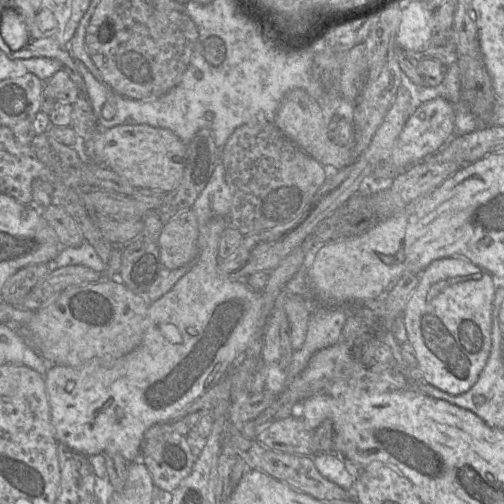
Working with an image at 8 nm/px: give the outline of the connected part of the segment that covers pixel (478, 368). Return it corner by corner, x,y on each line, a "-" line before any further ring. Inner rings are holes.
459,257
431,262
407,301
402,319
425,381
451,394
470,390
485,367
492,340
492,306
498,281
476,264

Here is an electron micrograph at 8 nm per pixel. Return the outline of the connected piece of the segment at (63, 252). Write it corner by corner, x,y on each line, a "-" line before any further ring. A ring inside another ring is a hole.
85,241
77,247
62,247
59,254
47,263
48,273
70,265
82,265
102,273
105,264
94,247

